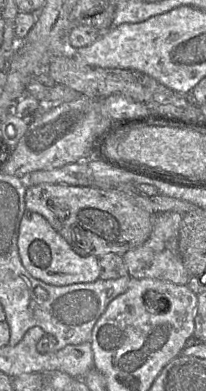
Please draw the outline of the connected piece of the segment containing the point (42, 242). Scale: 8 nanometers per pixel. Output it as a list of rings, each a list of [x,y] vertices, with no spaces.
[[[26,210],[18,234],[18,251],[25,269],[36,279],[54,286],[90,283],[99,279],[98,257],[81,256],[40,214]]]

